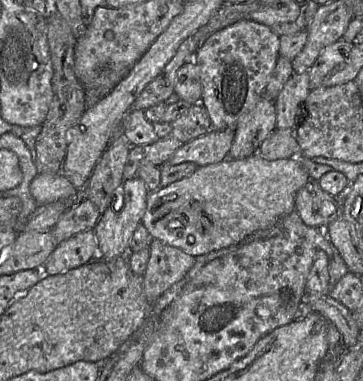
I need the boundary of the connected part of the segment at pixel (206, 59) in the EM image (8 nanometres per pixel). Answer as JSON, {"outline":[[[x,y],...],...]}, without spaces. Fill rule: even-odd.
{"outline":[[[239,20],[209,36],[193,60],[199,68],[202,98],[212,129],[235,128],[239,119],[264,96],[264,90],[279,56],[279,36],[264,24]]]}

